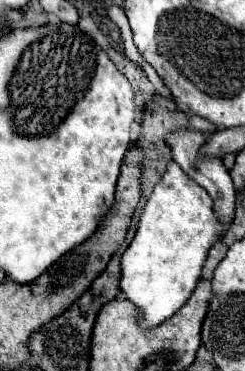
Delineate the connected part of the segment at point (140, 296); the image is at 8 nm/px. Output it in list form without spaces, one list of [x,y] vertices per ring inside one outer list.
[[[171,161],[155,185],[139,219],[137,233],[121,257],[119,289],[137,307],[141,329],[167,321],[191,297],[201,267],[213,243],[221,239],[223,225],[213,213],[213,201],[185,171]]]

